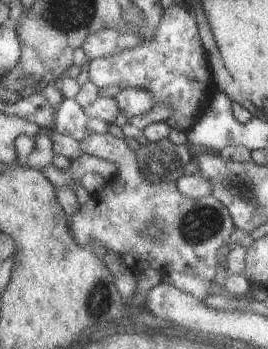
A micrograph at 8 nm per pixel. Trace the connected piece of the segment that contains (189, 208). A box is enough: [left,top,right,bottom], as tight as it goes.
[66,132,234,282]

